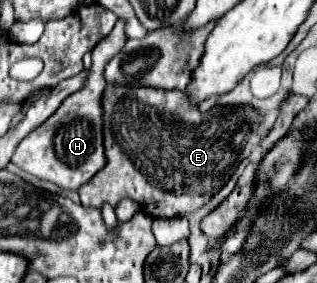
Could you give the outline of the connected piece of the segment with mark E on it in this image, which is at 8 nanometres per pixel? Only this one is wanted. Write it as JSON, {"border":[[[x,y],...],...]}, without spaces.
{"border":[[[110,82],[102,94],[104,110],[104,148],[106,166],[86,182],[78,194],[84,206],[100,208],[104,202],[116,206],[122,198],[136,200],[152,218],[184,216],[206,204],[214,192],[234,174],[238,164],[258,146],[258,126],[262,118],[250,106],[214,106],[214,110],[198,112],[196,106],[186,106],[186,98],[178,90],[124,86]]]}

